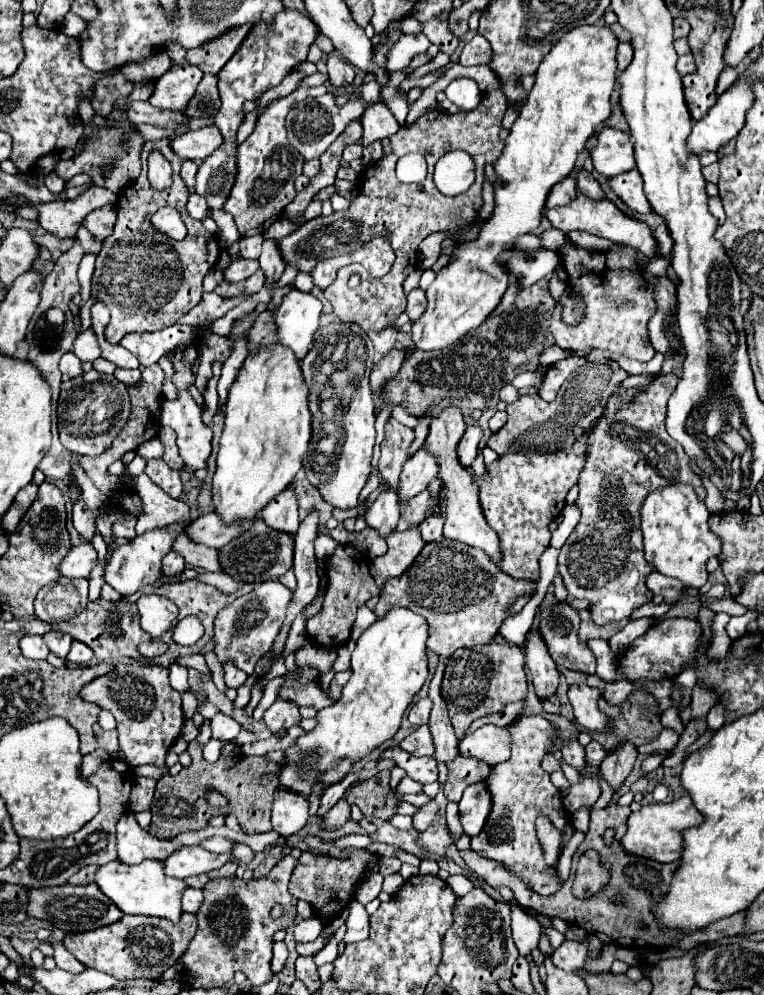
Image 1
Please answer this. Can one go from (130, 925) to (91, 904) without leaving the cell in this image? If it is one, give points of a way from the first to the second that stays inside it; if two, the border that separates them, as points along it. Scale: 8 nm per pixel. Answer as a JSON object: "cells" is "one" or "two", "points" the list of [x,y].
{"cells":"two","points":[[66,935],[89,932],[109,926],[121,920],[123,915]]}

